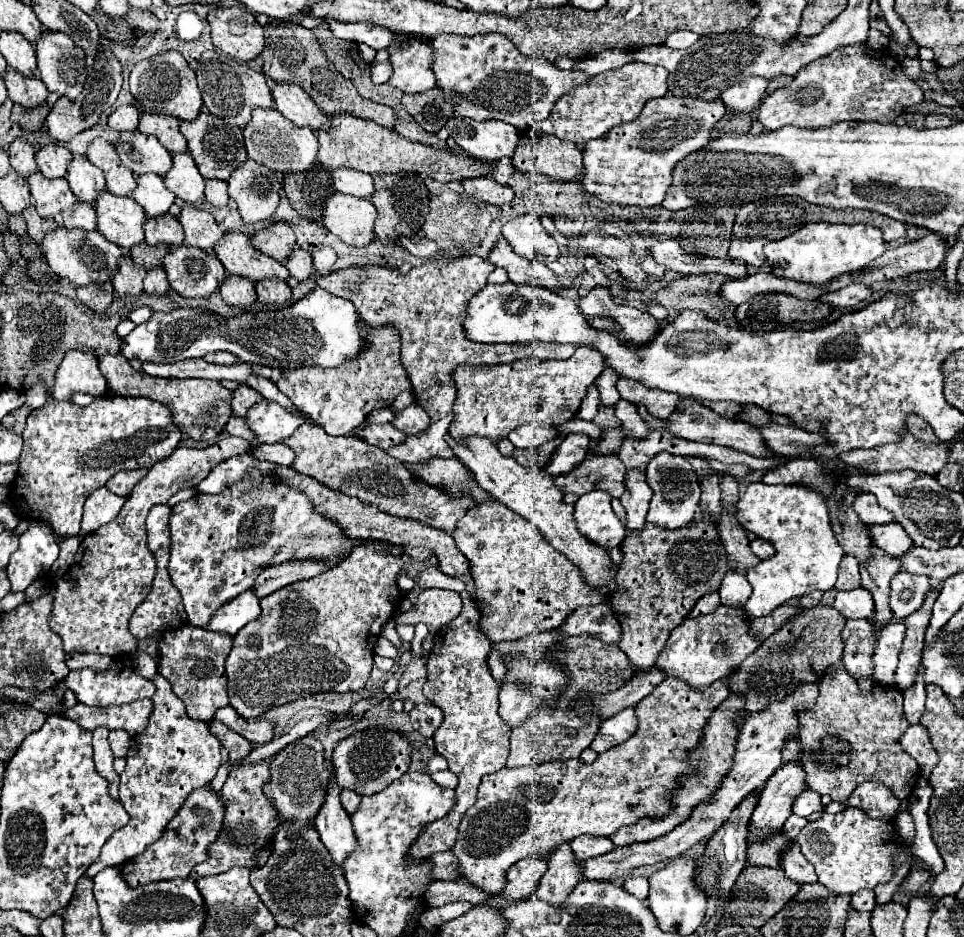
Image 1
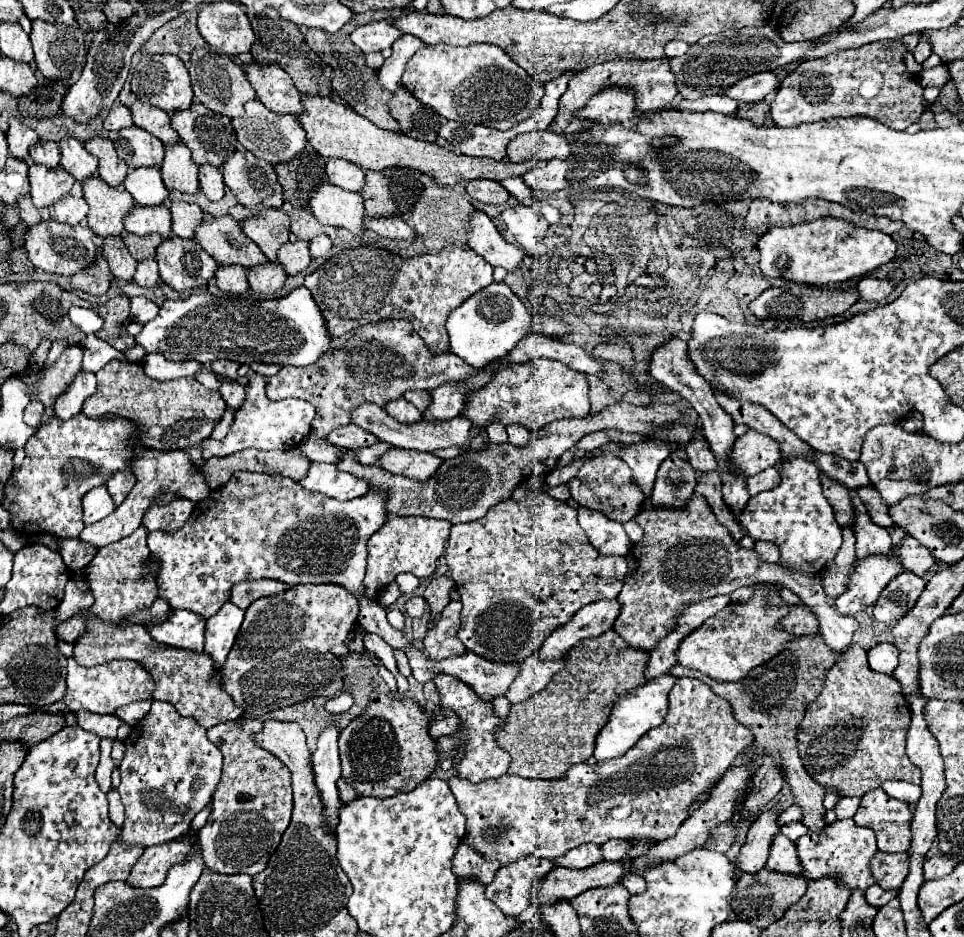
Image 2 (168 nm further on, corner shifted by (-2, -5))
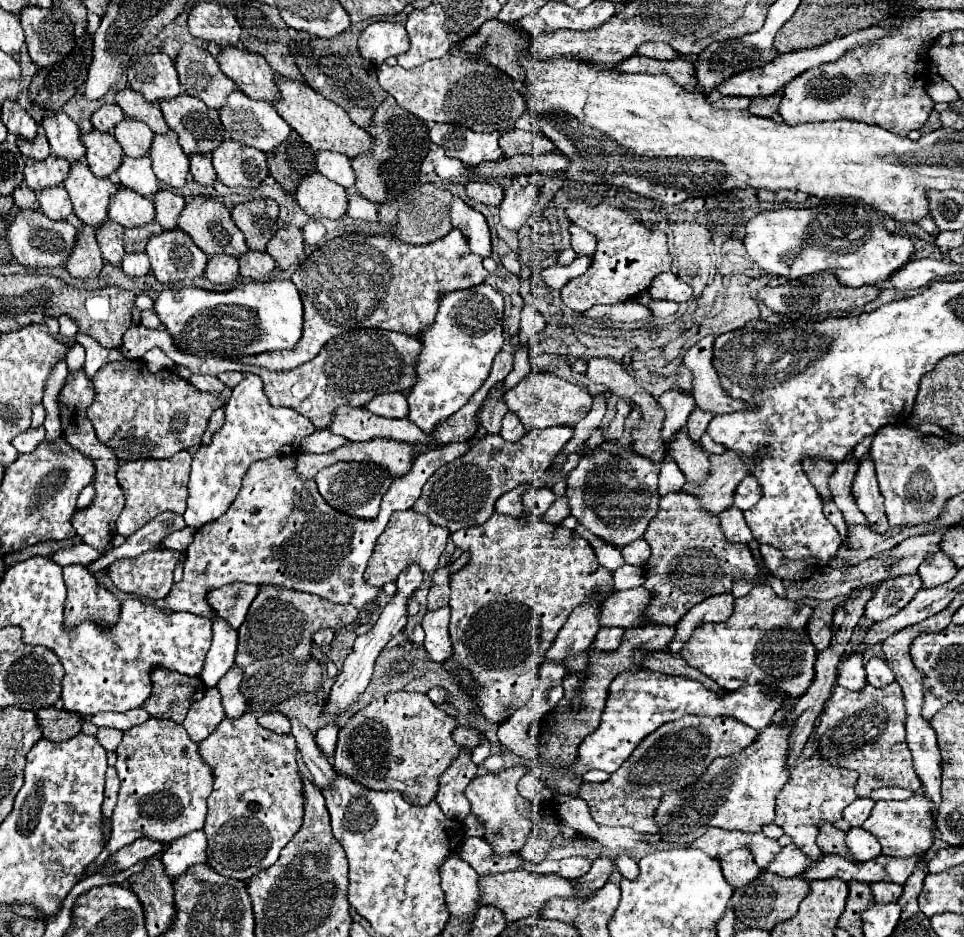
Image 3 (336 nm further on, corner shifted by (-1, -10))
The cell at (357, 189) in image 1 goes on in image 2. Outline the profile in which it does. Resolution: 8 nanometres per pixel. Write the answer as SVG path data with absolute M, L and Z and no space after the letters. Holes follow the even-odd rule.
M328 159L326 177L330 183L334 183L346 191L358 193L364 187L364 171L346 159Z

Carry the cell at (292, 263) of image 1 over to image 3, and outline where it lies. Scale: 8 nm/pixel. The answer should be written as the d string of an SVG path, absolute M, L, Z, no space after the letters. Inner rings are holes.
M283 226L277 230L273 240L267 244L267 254L273 256L277 266L281 270L287 270L291 266L299 266L305 260L305 244L303 244L303 232L295 226Z

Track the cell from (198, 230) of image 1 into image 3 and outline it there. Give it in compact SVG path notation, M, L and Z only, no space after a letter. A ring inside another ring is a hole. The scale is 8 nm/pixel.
M159 190L155 194L155 212L157 212L157 222L161 224L163 230L177 230L177 220L179 214L185 208L185 200L169 190Z

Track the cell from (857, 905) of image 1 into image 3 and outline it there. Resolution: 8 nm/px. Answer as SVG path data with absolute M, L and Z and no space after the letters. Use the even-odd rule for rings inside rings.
M875 882L871 886L871 890L873 890L875 904L893 904L893 902L899 900L899 896L903 892L903 886L889 884L889 882Z

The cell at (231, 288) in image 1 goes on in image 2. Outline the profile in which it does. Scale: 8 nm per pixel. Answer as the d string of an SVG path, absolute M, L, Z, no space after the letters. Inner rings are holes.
M220 265L214 277L218 289L228 295L244 295L248 291L246 269L240 265Z

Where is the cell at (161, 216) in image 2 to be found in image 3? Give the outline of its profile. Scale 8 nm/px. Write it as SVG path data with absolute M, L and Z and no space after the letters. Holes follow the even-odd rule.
M121 186L119 192L111 198L109 218L123 228L137 228L155 220L155 204L153 200Z

